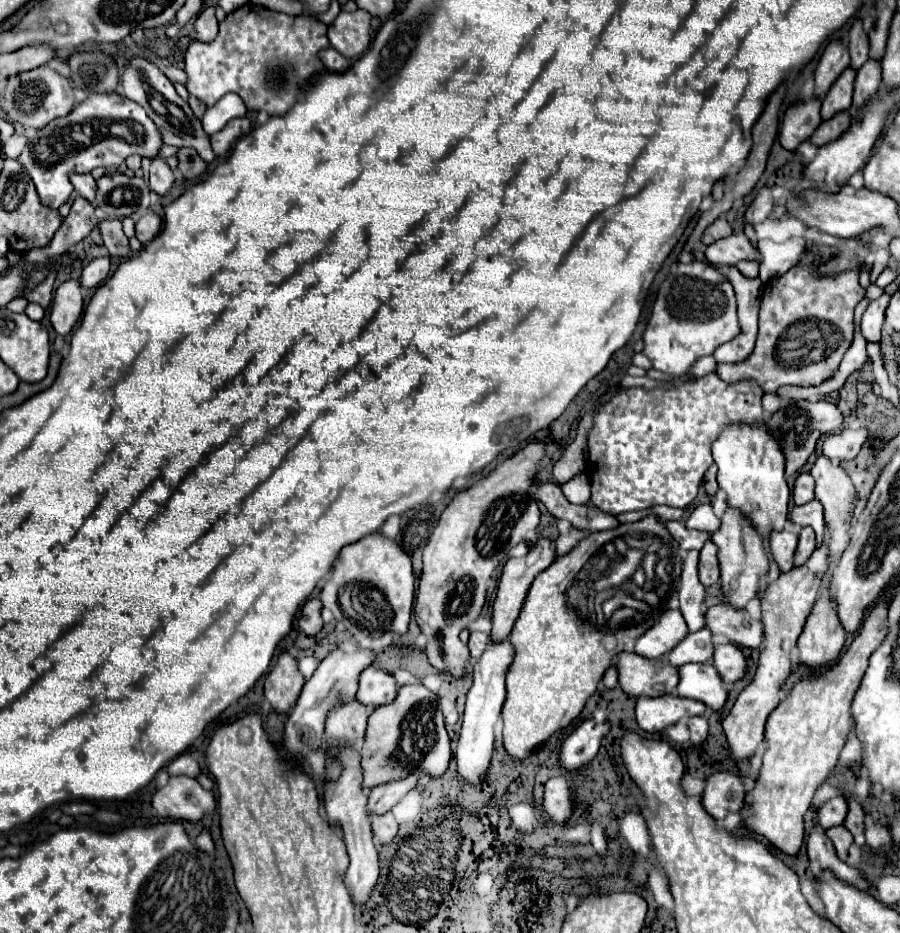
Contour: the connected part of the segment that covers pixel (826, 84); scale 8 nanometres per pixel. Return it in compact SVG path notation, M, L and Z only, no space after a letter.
M838 40L830 42L816 66L816 90L814 96L820 96L820 100L828 94L828 88L838 80L838 76L850 66L850 56L848 50L842 48Z

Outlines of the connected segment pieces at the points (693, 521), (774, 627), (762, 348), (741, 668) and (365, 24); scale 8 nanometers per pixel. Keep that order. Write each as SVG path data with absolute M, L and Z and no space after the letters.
M698 504L694 508L694 512L690 514L690 518L686 520L686 526L694 528L694 530L704 530L708 534L714 534L716 528L720 528L720 520L712 512L710 504Z
M824 544L822 548L814 550L814 554L810 556L810 560L804 566L792 568L790 572L780 574L780 578L776 582L772 582L762 594L762 622L764 622L766 646L760 652L758 670L756 670L752 684L748 684L744 688L744 692L740 692L730 714L722 722L734 760L744 760L744 758L754 756L758 744L762 742L764 724L766 724L770 712L778 706L780 686L790 674L790 652L792 652L792 648L806 624L806 618L810 616L810 610L818 598L820 582L822 582L826 568L828 568L828 546Z
M810 244L808 252L800 258L796 266L792 266L786 274L770 280L764 284L764 296L760 300L760 326L758 326L758 338L756 346L752 350L752 356L748 360L742 360L740 364L718 364L716 372L724 382L736 382L742 378L754 378L764 392L776 392L780 386L794 384L794 386L818 386L826 378L830 378L844 352L852 344L852 334L854 334L854 308L856 304L864 298L866 290L858 282L860 268L866 264L868 254L872 250L866 246L856 248L856 264L848 272L840 274L826 274L818 276L818 266L822 262L828 262L836 256L840 256L840 250L828 244Z
M734 644L714 646L712 664L716 666L716 670L720 672L720 676L726 684L734 684L736 680L744 678L748 672L748 662L746 662L742 650Z
M364 10L340 12L328 26L328 40L346 58L360 58L370 46L370 14Z

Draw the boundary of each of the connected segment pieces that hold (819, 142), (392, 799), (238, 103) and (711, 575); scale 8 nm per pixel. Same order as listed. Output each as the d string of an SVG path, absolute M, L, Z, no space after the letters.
M840 112L840 114L836 114L832 120L822 122L822 126L814 132L814 136L812 136L810 142L812 142L814 146L824 146L824 144L828 144L830 140L834 140L836 136L842 136L842 134L848 130L848 124L850 124L848 112Z
M406 776L404 780L392 780L388 784L380 784L380 786L372 788L372 794L368 800L368 812L370 814L386 814L416 784L418 784L418 776Z
M228 94L218 104L206 110L206 114L202 116L202 126L206 134L214 134L222 130L232 118L242 118L242 116L246 116L244 102L238 96Z
M706 542L706 546L700 550L700 580L704 586L712 586L720 580L720 566L716 558L716 544Z

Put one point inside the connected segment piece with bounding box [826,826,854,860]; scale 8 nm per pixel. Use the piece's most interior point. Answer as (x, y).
(842, 839)

